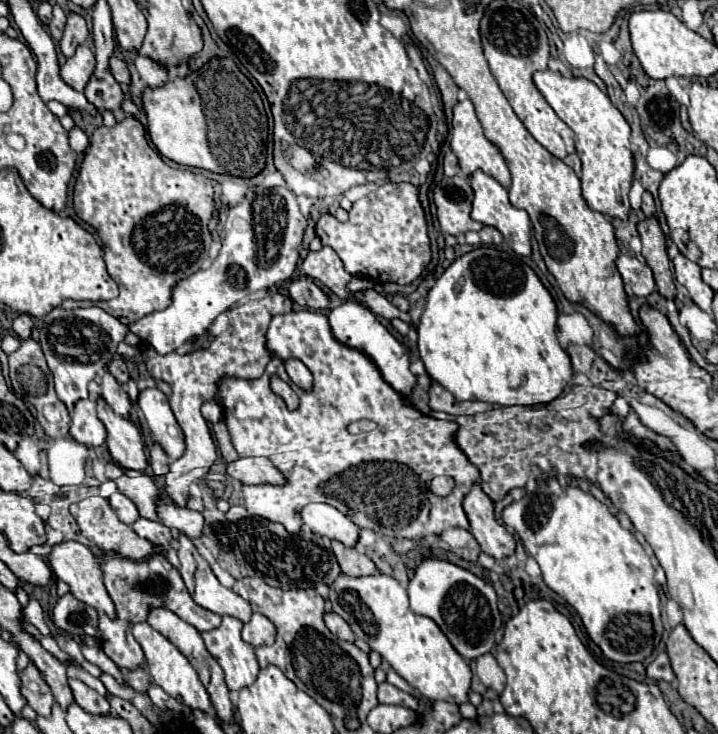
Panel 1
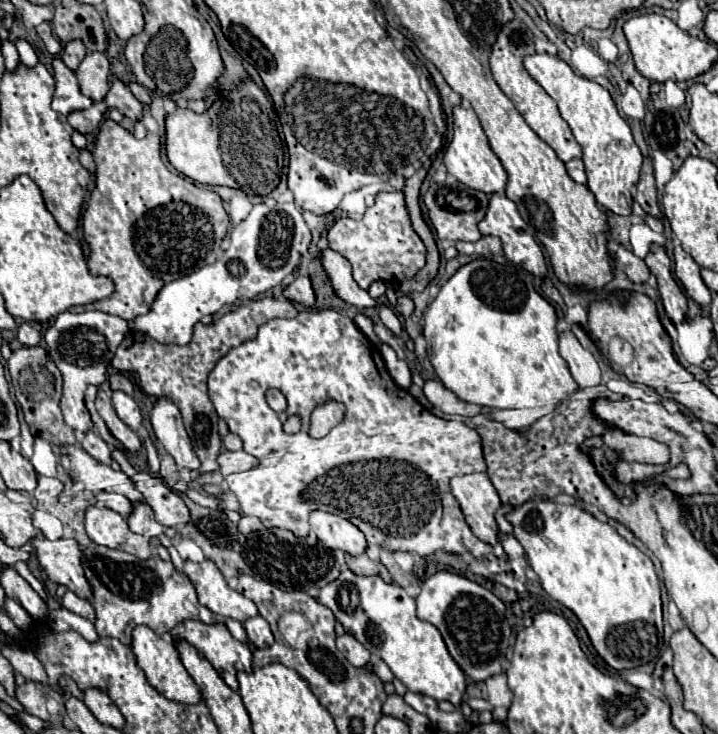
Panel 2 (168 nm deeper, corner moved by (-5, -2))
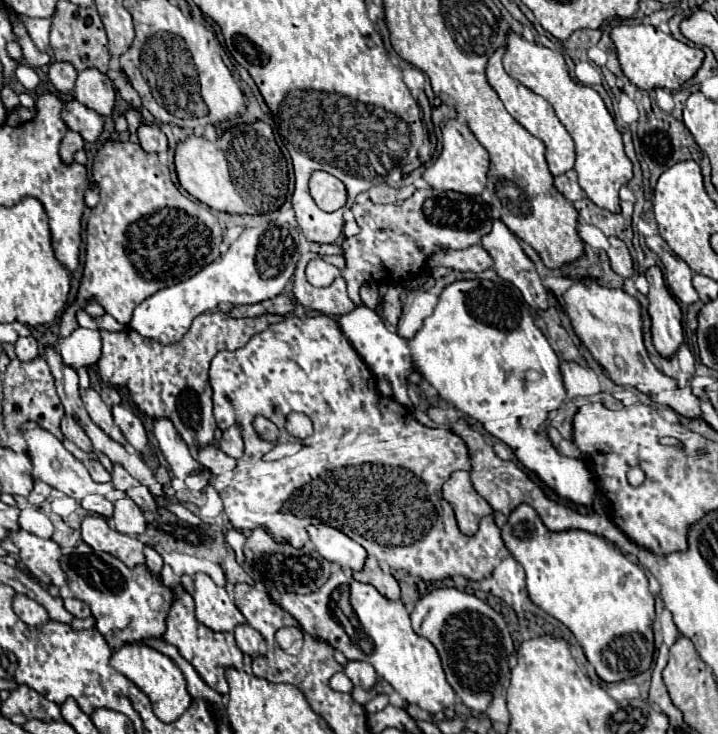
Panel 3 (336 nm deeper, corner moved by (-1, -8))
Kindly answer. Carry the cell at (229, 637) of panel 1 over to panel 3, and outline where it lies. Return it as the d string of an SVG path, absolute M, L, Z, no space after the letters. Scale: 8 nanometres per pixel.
M183 589L177 591L177 601L171 605L171 611L169 611L169 617L167 617L167 631L163 635L163 641L167 641L169 645L175 645L179 649L179 653L183 655L183 659L187 659L195 667L199 677L211 689L215 689L221 697L227 697L229 687L227 687L227 679L225 679L225 669L227 667L241 669L243 667L243 653L237 647L233 633L213 631L207 625L197 621L193 599Z

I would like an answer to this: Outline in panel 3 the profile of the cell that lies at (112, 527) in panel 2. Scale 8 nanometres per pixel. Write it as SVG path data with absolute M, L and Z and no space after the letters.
M87 515L81 523L81 537L83 541L93 547L95 551L105 551L121 559L127 567L135 567L139 563L145 563L143 555L143 543L135 537L123 535L115 529L111 529L101 515Z

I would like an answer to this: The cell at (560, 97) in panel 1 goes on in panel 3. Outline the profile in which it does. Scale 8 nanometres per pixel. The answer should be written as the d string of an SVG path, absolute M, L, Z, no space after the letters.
M513 31L507 33L507 53L503 57L503 67L513 79L521 81L525 87L545 97L553 105L559 121L565 125L565 129L575 141L575 171L579 175L581 189L597 207L603 207L611 213L619 213L619 189L633 177L633 165L625 155L621 133L617 131L615 121L599 93L587 85L575 83L569 77L561 51L551 51L543 45L533 45L523 37L515 35Z

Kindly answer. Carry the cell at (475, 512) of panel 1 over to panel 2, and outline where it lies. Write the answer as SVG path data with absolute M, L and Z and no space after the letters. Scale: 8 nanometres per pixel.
M471 473L451 479L451 493L455 495L471 531L485 543L497 541L495 511L501 507L499 495L485 473Z

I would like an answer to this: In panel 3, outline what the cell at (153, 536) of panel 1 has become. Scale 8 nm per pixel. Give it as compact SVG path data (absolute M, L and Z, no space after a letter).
M125 497L125 499L121 499L121 501L115 501L113 527L115 527L119 533L137 537L137 535L145 533L147 521L145 521L143 511L141 511L129 497Z

